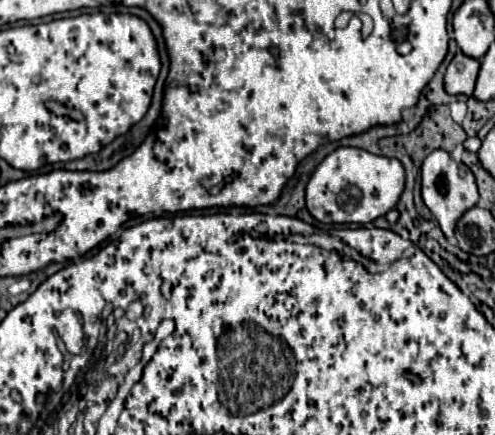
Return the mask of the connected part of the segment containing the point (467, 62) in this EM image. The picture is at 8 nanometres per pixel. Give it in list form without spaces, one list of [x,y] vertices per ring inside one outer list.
[[[457,51],[445,73],[445,91],[449,95],[471,95],[475,89],[477,71],[479,61],[465,57],[461,51]]]

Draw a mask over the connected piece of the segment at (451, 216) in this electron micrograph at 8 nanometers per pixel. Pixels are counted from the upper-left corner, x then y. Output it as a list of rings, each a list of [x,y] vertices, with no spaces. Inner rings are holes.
[[[437,149],[425,157],[423,169],[421,169],[421,189],[423,189],[425,205],[437,219],[437,223],[447,239],[453,237],[455,223],[459,221],[459,215],[463,215],[471,207],[475,207],[479,201],[473,173],[463,163],[457,163],[455,159],[451,159],[451,155],[447,151],[441,151],[441,149]]]

